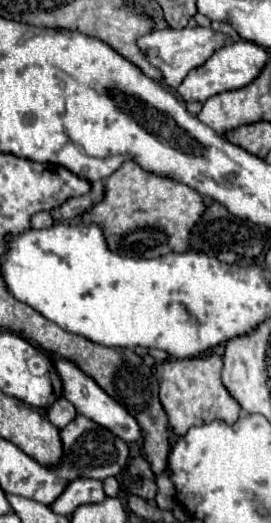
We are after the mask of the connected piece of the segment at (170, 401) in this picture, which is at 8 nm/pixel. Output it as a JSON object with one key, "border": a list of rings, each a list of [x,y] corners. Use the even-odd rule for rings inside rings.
{"border":[[[210,353],[188,359],[168,359],[156,365],[160,401],[176,435],[184,435],[192,425],[204,425],[214,419],[222,419],[226,423],[234,423],[238,419],[242,409],[236,405],[236,399],[228,393],[228,389],[224,389],[224,383],[220,381],[220,363],[222,357],[218,353]]]}

